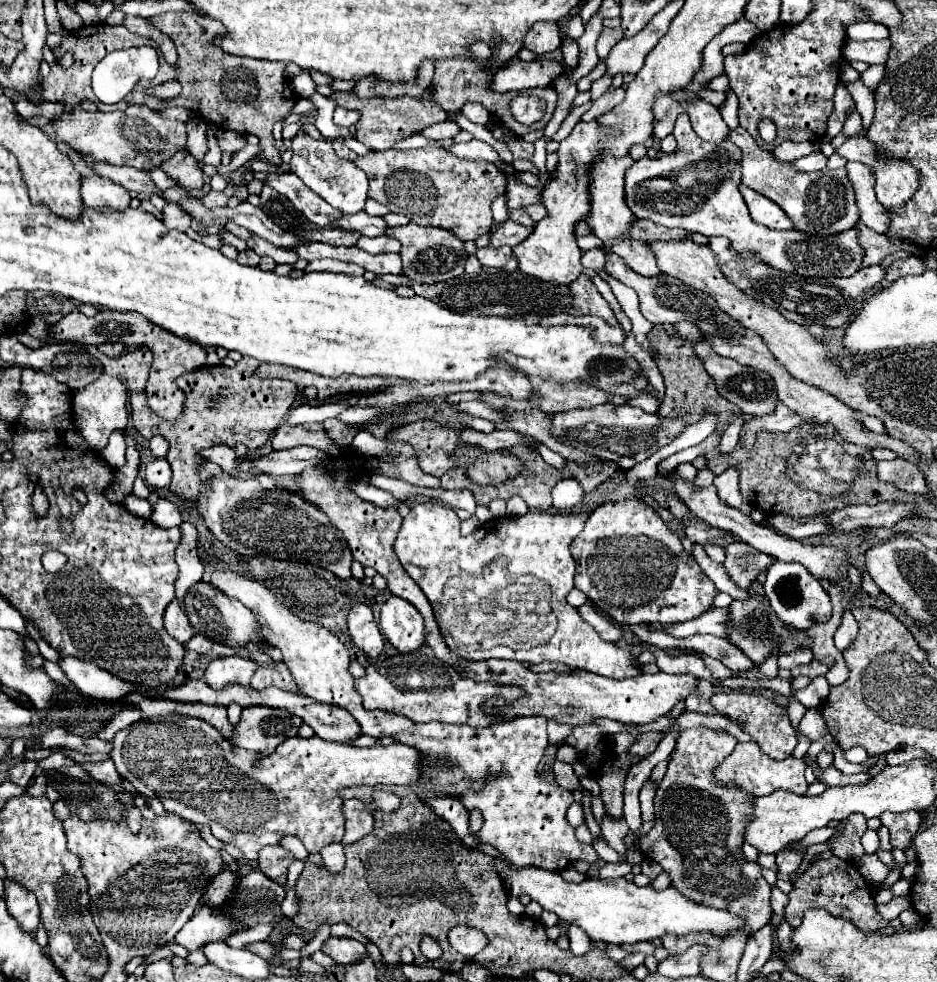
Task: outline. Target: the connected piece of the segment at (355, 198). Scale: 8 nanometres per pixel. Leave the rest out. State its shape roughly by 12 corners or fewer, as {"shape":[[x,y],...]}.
{"shape":[[303,127],[291,173],[345,215],[363,211],[367,175]]}

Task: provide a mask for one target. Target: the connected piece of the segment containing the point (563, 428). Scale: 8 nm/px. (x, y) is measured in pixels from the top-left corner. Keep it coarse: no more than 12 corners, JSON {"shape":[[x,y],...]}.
{"shape":[[639,407],[569,409],[551,435],[621,471],[685,429]]}

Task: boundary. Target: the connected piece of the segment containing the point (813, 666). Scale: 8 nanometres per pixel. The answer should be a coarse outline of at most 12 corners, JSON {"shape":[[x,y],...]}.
{"shape":[[819,661],[795,667],[793,677],[815,679],[829,671],[827,665]]}

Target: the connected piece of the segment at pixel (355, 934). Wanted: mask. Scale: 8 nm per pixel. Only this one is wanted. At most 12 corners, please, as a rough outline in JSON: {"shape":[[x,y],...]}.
{"shape":[[345,922],[330,927],[332,937],[355,939],[363,944],[369,940]]}

